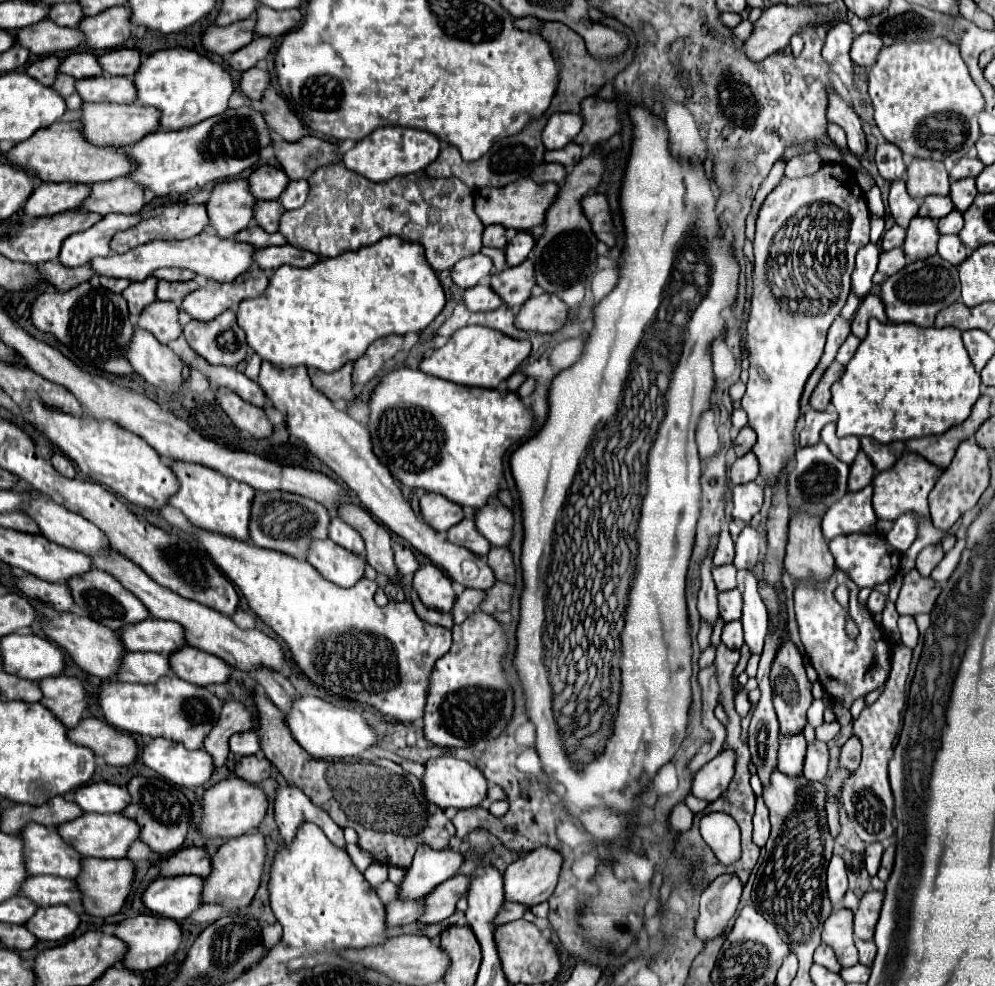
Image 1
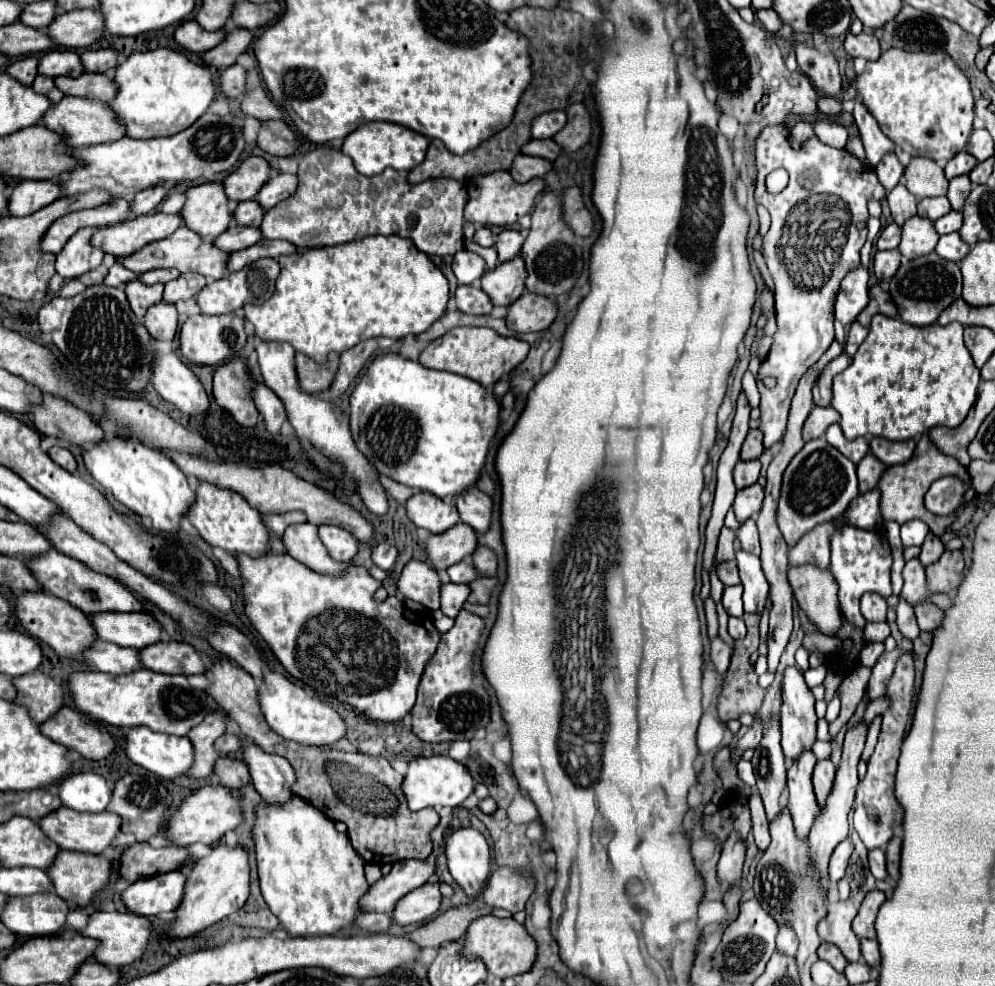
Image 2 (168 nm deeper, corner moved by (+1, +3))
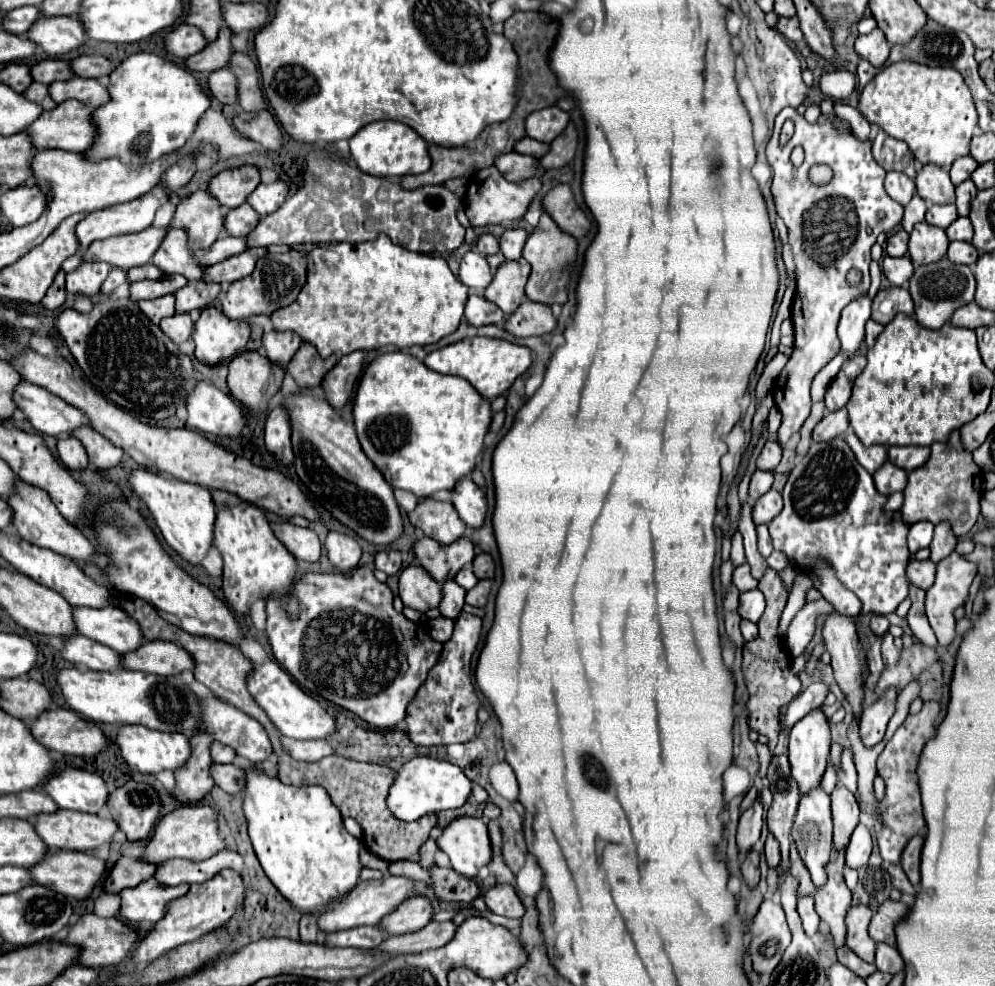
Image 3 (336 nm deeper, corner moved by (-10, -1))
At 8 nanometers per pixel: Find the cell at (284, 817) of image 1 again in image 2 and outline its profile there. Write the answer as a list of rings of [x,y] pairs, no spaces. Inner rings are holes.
[[[242,739],[242,757],[246,759],[256,791],[268,805],[284,805],[292,799],[296,775],[288,759],[262,753],[250,739]]]

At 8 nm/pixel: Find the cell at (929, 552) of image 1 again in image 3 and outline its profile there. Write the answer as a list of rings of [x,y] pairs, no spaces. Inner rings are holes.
[[[941,521],[935,525],[935,535],[931,541],[931,561],[939,563],[941,559],[945,559],[949,553],[953,553],[957,545],[957,537],[951,531],[951,525]]]

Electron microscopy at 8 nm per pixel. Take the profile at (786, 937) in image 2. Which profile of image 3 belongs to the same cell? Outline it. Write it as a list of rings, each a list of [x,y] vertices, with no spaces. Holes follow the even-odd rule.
[[[805,895],[799,899],[799,905],[797,905],[797,911],[801,915],[801,921],[803,921],[803,929],[809,937],[815,935],[817,927],[819,927],[819,915],[815,913],[815,907],[813,907],[813,895]]]

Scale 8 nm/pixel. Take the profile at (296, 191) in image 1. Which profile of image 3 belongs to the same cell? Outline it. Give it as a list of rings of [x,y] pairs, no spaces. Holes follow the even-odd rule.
[[[275,181],[269,185],[259,183],[253,195],[247,195],[247,197],[249,199],[245,199],[245,203],[249,203],[259,213],[259,217],[265,217],[283,205],[287,197],[287,185],[283,181]]]

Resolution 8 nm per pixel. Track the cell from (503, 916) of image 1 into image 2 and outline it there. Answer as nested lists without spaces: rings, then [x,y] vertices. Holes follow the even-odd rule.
[[[478,897],[468,905],[448,909],[446,913],[412,931],[408,937],[422,947],[440,947],[442,943],[462,939],[462,935],[466,935],[466,927],[484,915],[492,915],[492,907]]]

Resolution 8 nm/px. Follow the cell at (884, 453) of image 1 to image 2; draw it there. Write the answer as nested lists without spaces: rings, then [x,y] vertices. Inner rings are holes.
[[[882,437],[870,439],[870,451],[888,467],[910,459],[910,455],[914,453],[914,447],[916,447],[914,439],[906,439],[902,443],[894,443],[894,441],[888,441]]]

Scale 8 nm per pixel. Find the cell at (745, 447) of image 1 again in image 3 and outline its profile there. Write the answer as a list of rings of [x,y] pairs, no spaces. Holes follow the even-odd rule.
[[[769,439],[757,459],[757,469],[763,469],[763,471],[775,471],[775,467],[779,465],[781,461],[781,447],[777,441]]]

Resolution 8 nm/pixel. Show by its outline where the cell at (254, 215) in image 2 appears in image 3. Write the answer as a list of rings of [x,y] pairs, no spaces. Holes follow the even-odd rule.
[[[243,203],[243,205],[227,211],[223,227],[225,227],[225,233],[231,237],[245,237],[245,235],[249,235],[249,231],[253,231],[257,219],[259,219],[259,215],[247,203]]]

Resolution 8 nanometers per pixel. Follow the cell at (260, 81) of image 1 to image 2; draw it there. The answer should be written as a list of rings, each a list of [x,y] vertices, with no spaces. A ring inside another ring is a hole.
[[[240,65],[226,67],[220,73],[220,89],[226,97],[242,97],[246,93],[246,69]]]

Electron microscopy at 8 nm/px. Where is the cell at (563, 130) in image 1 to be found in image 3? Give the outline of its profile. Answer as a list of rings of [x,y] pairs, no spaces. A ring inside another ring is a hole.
[[[547,107],[531,113],[525,119],[525,131],[527,131],[527,137],[531,139],[551,143],[557,135],[563,133],[567,121],[569,121],[569,115],[565,111],[561,111],[559,107]]]

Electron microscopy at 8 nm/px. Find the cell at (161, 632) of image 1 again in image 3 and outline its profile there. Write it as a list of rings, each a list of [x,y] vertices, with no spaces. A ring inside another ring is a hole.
[[[75,607],[73,619],[79,635],[107,645],[117,653],[129,653],[143,641],[137,623],[133,623],[133,619],[129,619],[119,607]]]

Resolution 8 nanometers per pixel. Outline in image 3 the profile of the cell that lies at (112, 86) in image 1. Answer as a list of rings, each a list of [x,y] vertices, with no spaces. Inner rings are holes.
[[[73,77],[69,81],[57,81],[49,85],[49,95],[53,97],[55,103],[77,99],[91,109],[97,109],[109,101],[107,87],[103,87],[97,79],[81,79],[81,77]]]

